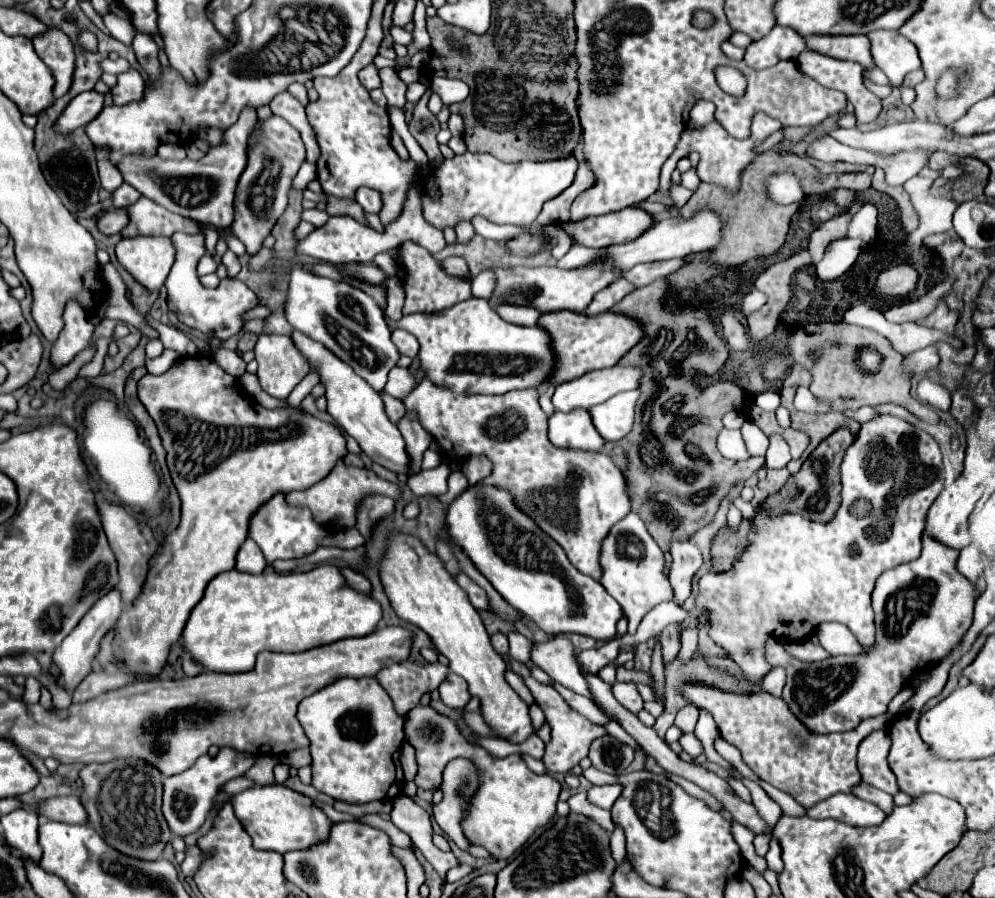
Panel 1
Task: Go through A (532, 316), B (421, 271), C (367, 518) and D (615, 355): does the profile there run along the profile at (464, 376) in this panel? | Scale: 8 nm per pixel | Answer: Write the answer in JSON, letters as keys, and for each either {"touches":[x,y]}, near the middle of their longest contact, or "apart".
{"A":{"touches":[513,323]},"B":{"touches":[438,311]},"C":"apart","D":{"touches":[552,347]}}

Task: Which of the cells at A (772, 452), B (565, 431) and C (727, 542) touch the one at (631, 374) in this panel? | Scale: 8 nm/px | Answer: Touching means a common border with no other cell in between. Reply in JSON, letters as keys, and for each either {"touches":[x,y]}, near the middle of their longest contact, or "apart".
{"A":"apart","B":{"touches":[572,410]},"C":"apart"}

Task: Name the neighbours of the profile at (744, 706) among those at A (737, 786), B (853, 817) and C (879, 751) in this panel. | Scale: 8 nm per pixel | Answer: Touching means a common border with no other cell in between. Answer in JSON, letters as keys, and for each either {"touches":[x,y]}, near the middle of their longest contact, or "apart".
{"A":"apart","B":{"touches":[827,797]},"C":{"touches":[857,751]}}

